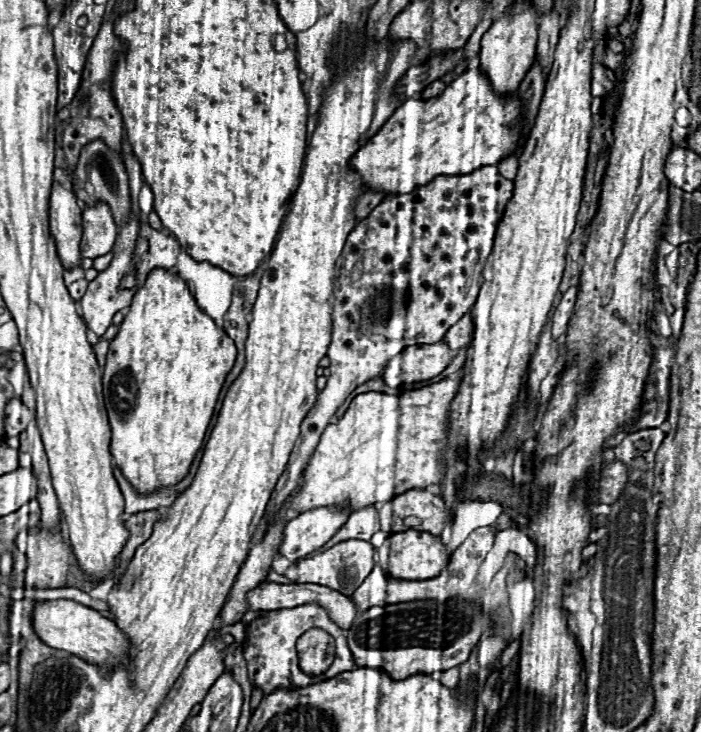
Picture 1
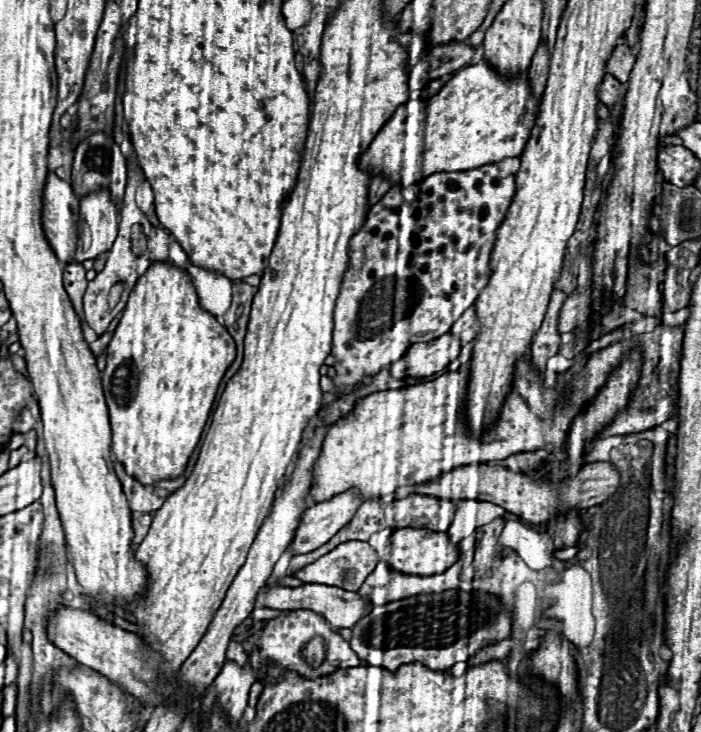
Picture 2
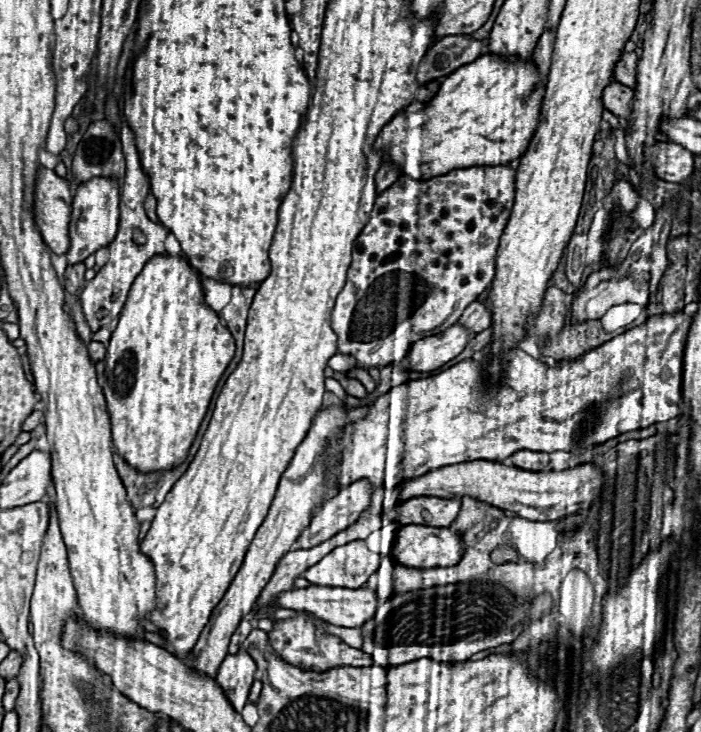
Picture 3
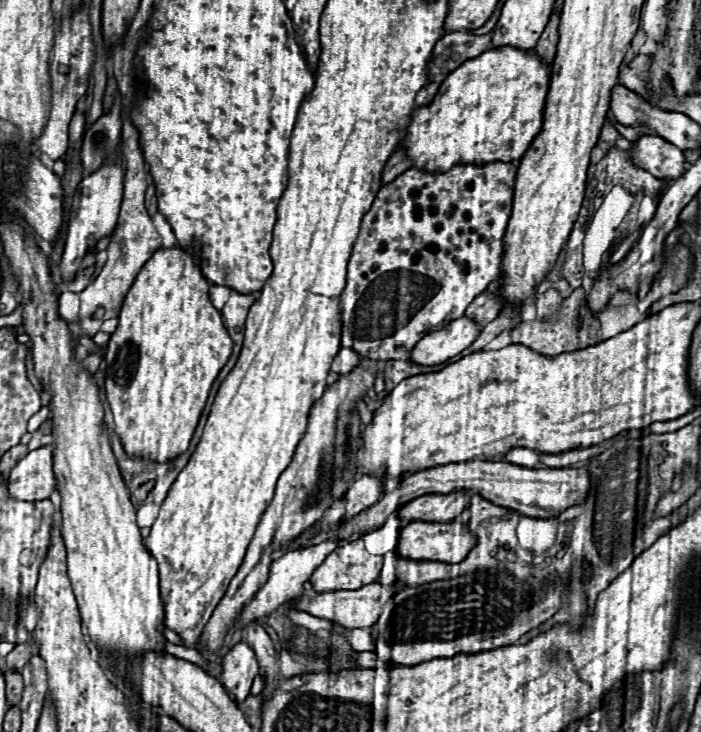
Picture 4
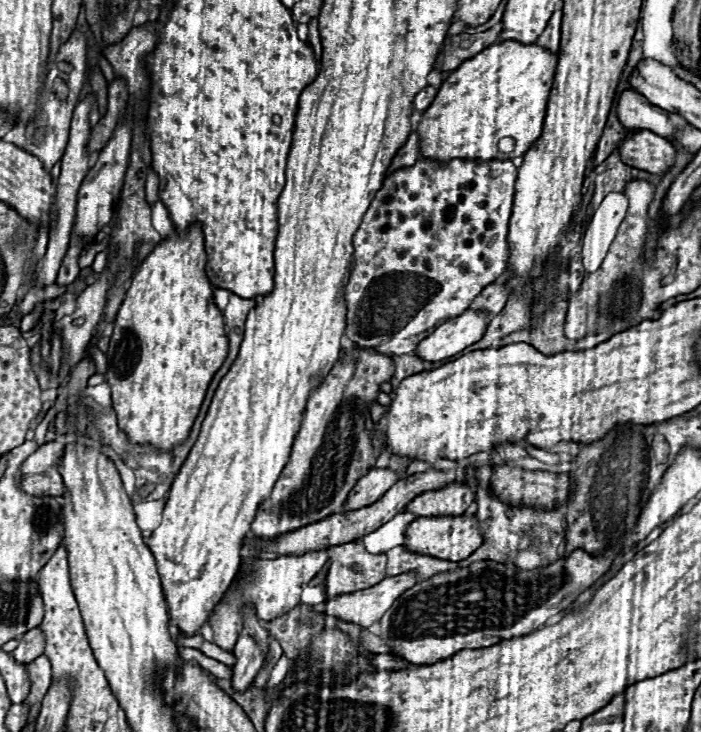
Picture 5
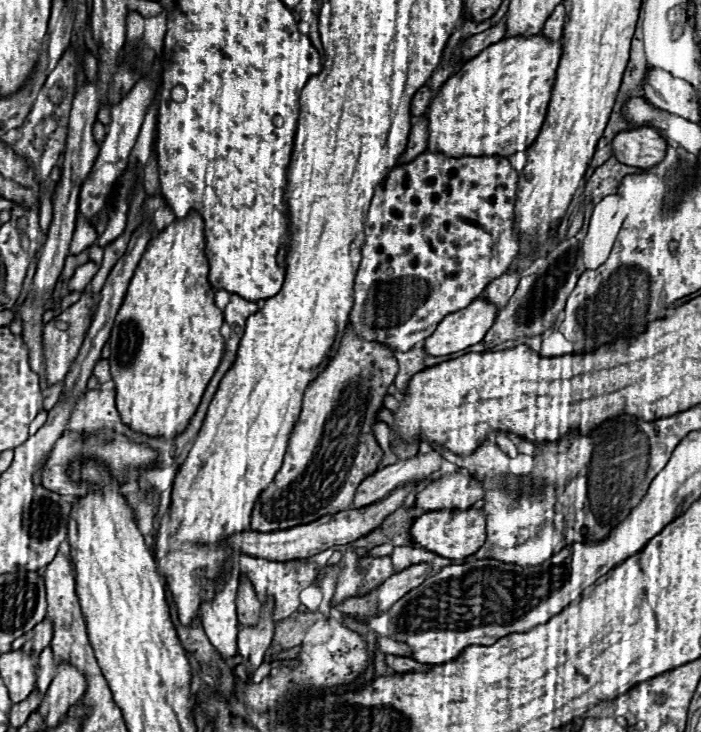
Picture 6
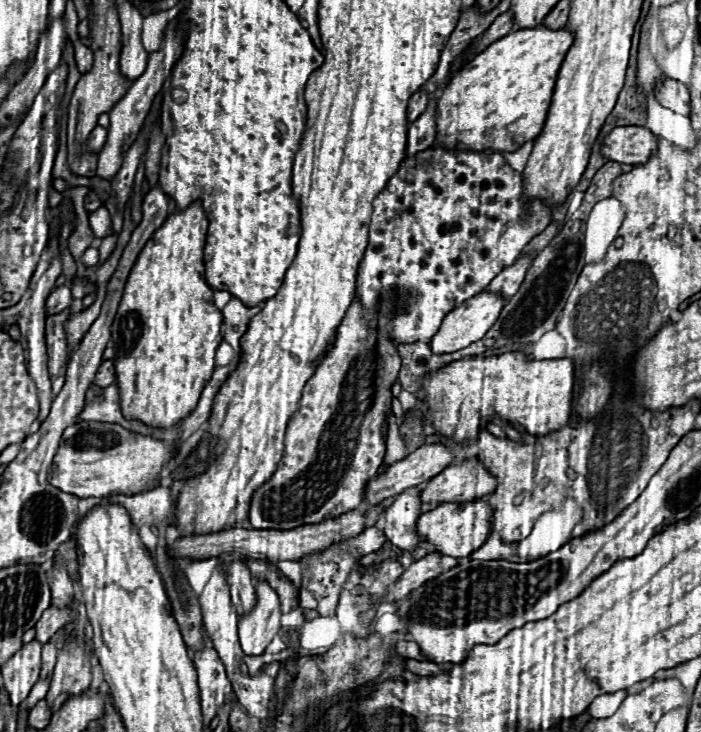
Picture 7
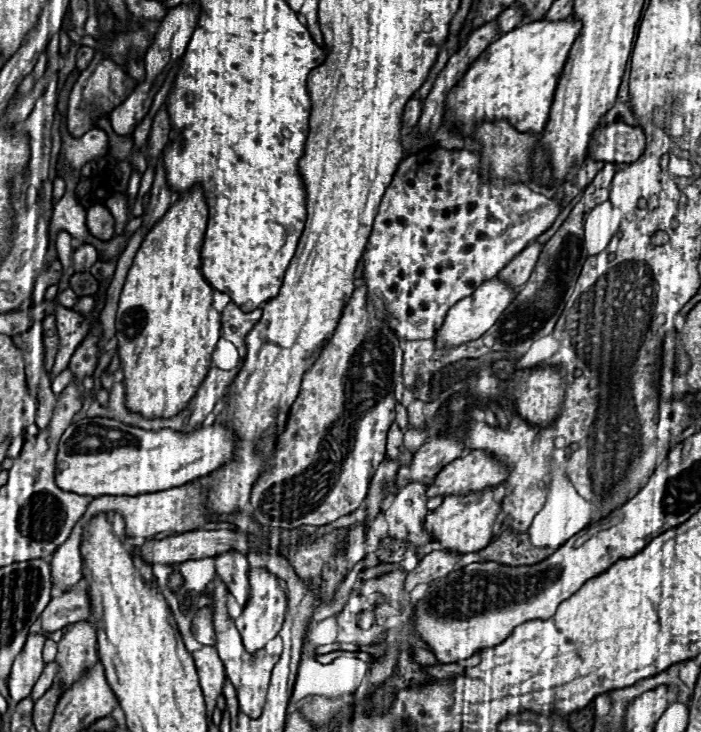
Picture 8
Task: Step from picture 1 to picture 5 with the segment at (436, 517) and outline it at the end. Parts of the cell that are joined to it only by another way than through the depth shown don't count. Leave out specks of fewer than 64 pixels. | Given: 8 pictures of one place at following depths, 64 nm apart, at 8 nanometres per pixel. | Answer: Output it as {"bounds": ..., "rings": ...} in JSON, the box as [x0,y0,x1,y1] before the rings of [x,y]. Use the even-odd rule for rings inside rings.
{"bounds":[404,484,476,516],"rings":[[[450,484],[442,490],[430,490],[414,498],[404,512],[412,512],[416,516],[460,516],[472,502],[476,494],[466,484]]]}

